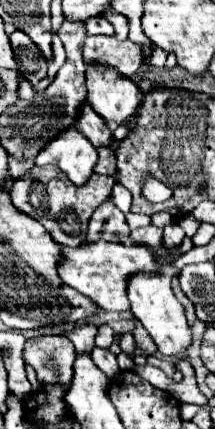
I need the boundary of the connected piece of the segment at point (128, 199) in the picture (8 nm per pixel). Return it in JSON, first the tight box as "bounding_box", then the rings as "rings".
{"bounding_box":[110,183,132,213],"rings":[[[116,183],[112,188],[110,198],[114,204],[124,213],[131,211],[132,195],[123,185]]]}

